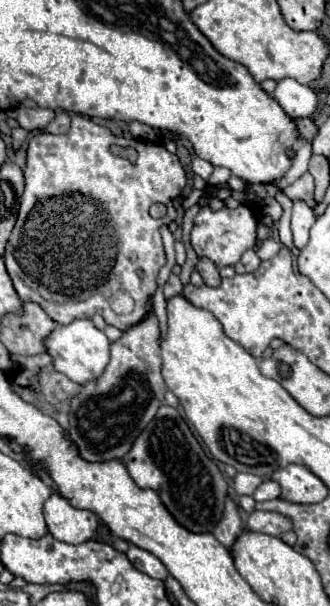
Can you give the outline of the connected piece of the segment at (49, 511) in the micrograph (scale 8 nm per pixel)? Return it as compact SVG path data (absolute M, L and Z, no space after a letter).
M48 477L44 478L53 489L52 496L44 504L48 532L66 544L82 544L90 540L98 528L98 516L90 510L74 508L68 498L60 496L55 484Z

